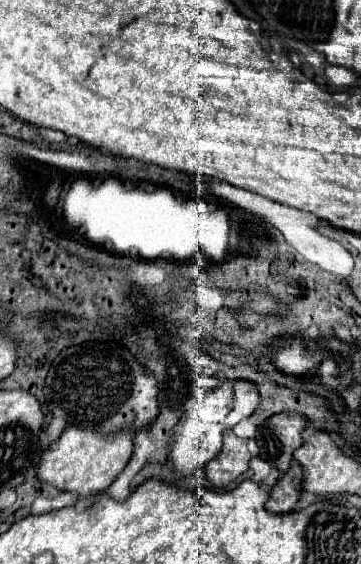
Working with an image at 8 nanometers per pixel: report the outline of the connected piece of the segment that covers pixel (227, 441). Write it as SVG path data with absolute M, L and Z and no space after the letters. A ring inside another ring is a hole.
M227 430L223 434L221 452L205 466L207 478L213 486L225 486L247 470L249 460L251 454L247 450L247 440L235 436L233 430Z

